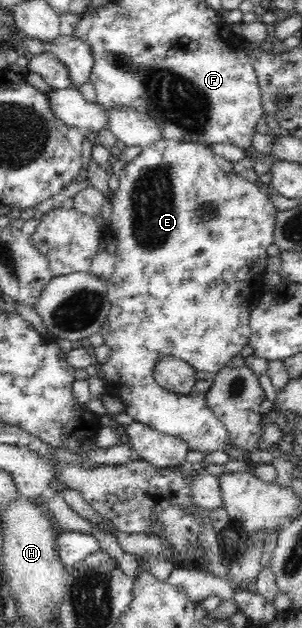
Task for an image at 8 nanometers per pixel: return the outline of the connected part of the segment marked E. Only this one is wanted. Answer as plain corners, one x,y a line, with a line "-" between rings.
160,140
158,143
148,146
143,152
132,160
126,163
124,168
119,173
119,186
111,192
112,201
112,216
110,216
109,227
110,234
116,238
116,247
114,248
116,257
115,269
112,276
107,280
107,295
111,302
109,315
104,320
100,333
106,345
112,350
108,361
101,364
102,372
107,384
110,386
122,386
122,390
127,390
126,396
118,396
124,400
126,406
132,406
140,412
128,412
135,421
150,425
150,428
164,434
179,436
188,444
190,450
203,452
207,460
217,459
220,453
228,448
228,429
218,420
218,417
212,412
207,405
205,392
193,391
188,396
183,394
174,394
164,390
154,379
154,366
156,362
165,357
174,357
184,360
194,370
216,374
222,368
230,365
230,361
236,355
243,352
245,346
249,345
250,340
250,325
249,318
251,315
249,298
252,296
252,288
256,286
258,280
263,281
263,275
266,271
266,262
269,256
266,255
266,248
273,243
274,227
276,227
276,216
279,214
274,207
270,197
262,192
256,183
250,182
248,179
242,178
235,170
234,165
229,160
218,156
212,151
210,145
196,144
192,142
178,140

